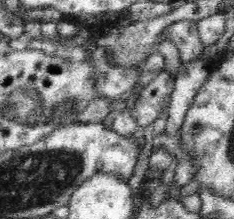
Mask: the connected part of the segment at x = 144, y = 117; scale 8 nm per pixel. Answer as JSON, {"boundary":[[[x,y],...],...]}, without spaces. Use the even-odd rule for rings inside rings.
{"boundary":[[[162,71],[139,94],[131,110],[132,116],[141,128],[152,124],[168,108],[169,95],[173,88],[174,78]]]}

